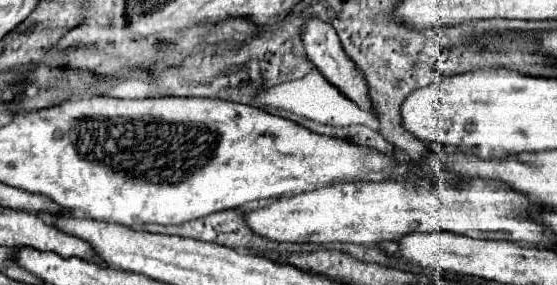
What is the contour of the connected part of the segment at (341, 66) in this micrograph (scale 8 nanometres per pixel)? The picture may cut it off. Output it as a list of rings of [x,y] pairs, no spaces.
[[[315,17],[311,19],[305,19],[305,27],[303,27],[303,45],[305,45],[305,51],[307,51],[307,57],[309,61],[323,73],[323,77],[333,85],[337,87],[347,99],[351,99],[353,103],[357,103],[363,111],[371,113],[375,117],[375,111],[373,111],[373,101],[369,97],[369,85],[365,81],[365,75],[357,69],[357,65],[345,55],[341,43],[339,43],[339,37],[335,33],[335,29]]]

